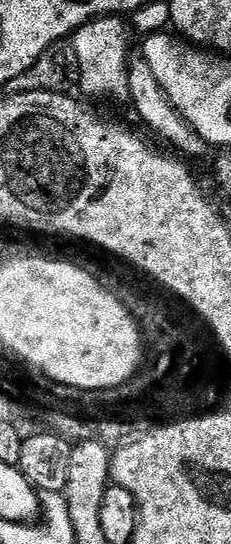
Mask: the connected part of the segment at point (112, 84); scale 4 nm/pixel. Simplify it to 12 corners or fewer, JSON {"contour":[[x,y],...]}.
{"contour":[[122,16],[74,31],[80,90],[130,93],[131,27]]}

